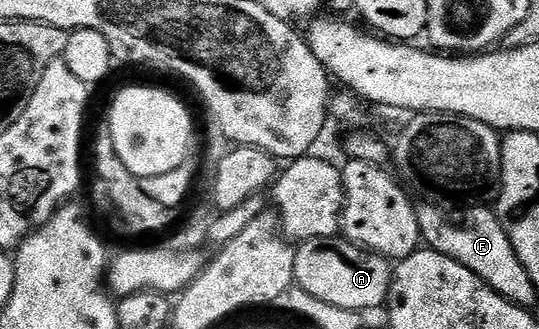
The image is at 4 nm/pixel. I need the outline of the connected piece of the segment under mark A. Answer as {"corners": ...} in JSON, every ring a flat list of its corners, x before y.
{"corners":[[343,237,309,239,296,247,294,283,306,289,310,297,326,301,326,305,367,313,387,304,393,270,393,264,383,255,367,251,364,247,356,247]]}

